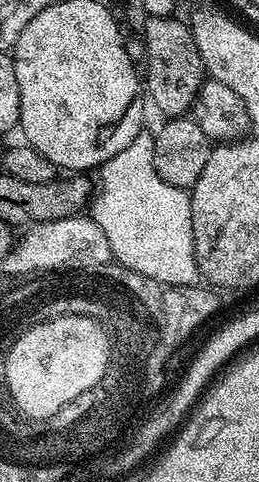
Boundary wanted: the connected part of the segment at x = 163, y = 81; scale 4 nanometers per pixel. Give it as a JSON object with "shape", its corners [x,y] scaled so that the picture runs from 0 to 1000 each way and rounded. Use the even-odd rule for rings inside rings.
{"shape":[[[687,33],[649,37],[568,35],[556,77],[571,124],[556,139],[556,187],[579,193],[595,220],[625,241],[703,241],[745,222],[780,172],[799,168],[795,135],[749,81],[749,66]]]}

